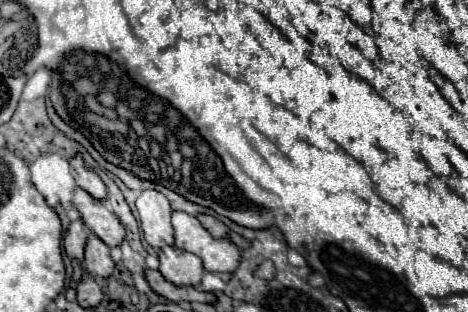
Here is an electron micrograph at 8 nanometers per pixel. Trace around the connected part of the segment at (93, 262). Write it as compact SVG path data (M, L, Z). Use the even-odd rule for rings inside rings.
M91 233L85 247L85 269L95 277L109 277L115 269L109 247L95 233Z

